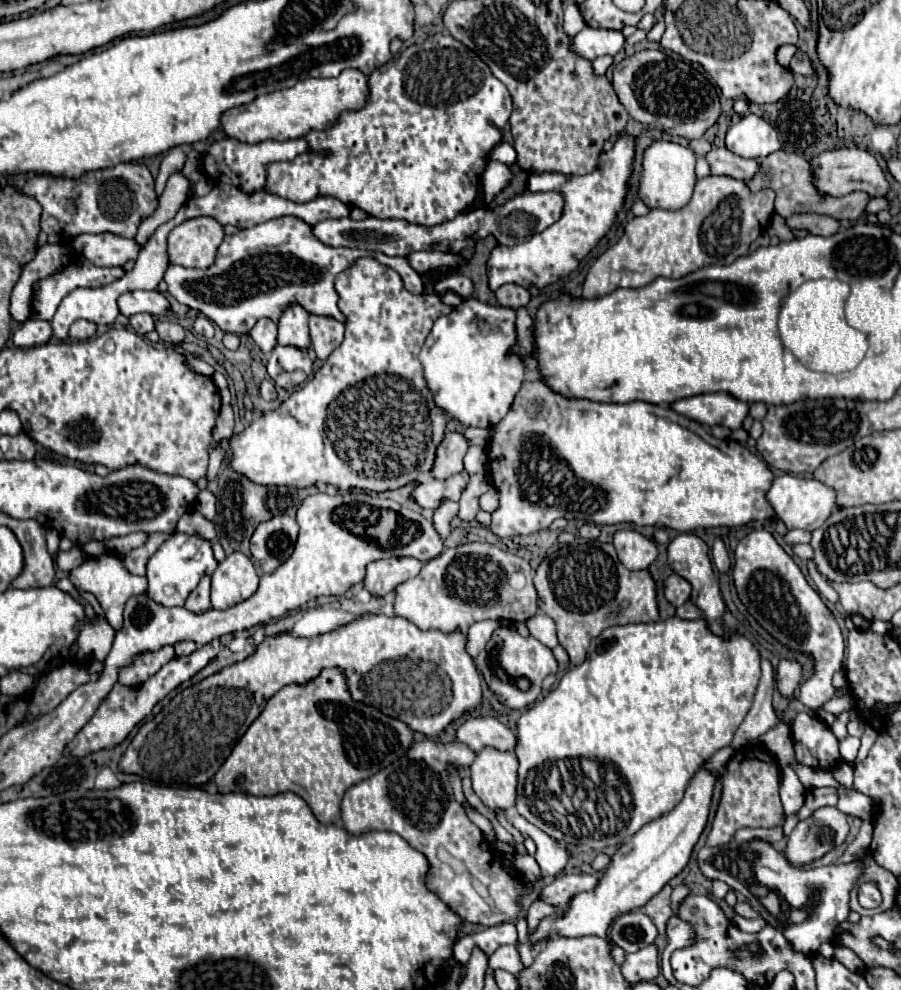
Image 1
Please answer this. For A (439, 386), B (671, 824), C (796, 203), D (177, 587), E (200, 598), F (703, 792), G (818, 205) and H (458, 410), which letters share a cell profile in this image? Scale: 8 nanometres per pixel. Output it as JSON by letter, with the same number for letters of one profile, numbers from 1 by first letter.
{"A":1,"B":2,"C":3,"D":4,"E":5,"F":2,"G":3,"H":1}

